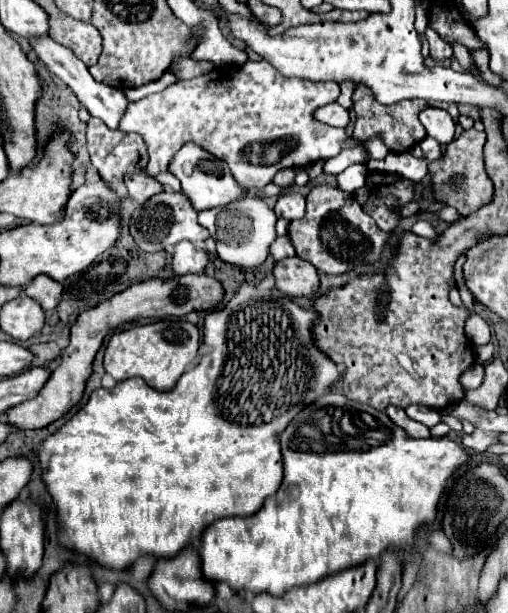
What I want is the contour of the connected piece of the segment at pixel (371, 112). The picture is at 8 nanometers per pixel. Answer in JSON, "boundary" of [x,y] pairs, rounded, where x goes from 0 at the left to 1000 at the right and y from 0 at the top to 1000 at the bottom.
{"boundary":[[[705,139],[693,162],[697,162],[697,181],[701,181],[701,201],[697,201],[693,223],[701,230],[728,230],[740,220],[748,220],[756,237],[764,240],[764,246],[799,250],[799,246],[807,246],[819,233],[827,233],[839,223],[839,210],[835,210],[835,204],[823,194],[823,184],[831,181],[823,165],[803,162],[799,168],[776,168],[776,171],[752,175],[752,168],[744,168],[736,162],[728,142],[720,142],[720,139]]]}

